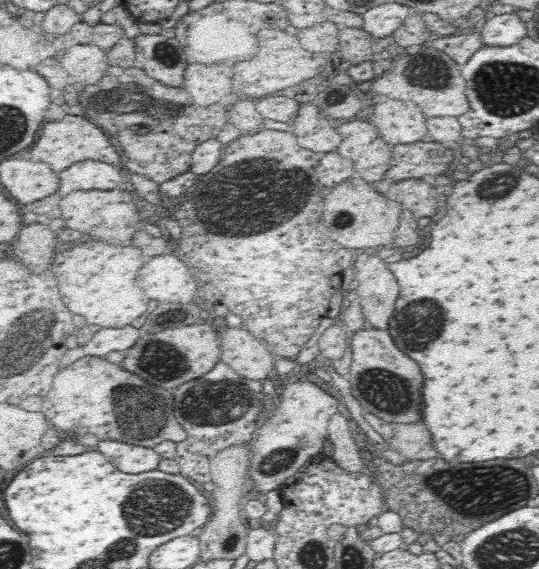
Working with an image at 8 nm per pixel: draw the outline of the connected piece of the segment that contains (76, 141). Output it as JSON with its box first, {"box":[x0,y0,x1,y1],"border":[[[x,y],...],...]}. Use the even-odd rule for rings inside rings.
{"box":[29,115,123,171],"border":[[[67,115],[63,121],[53,121],[53,123],[43,125],[29,155],[32,161],[49,163],[53,171],[63,171],[65,167],[71,167],[73,163],[85,161],[85,159],[105,161],[105,163],[113,163],[114,166],[117,166],[115,163],[123,165],[121,157],[117,155],[117,151],[109,142],[109,137],[105,137],[101,129],[97,129],[87,119],[75,117],[75,115]]]}

